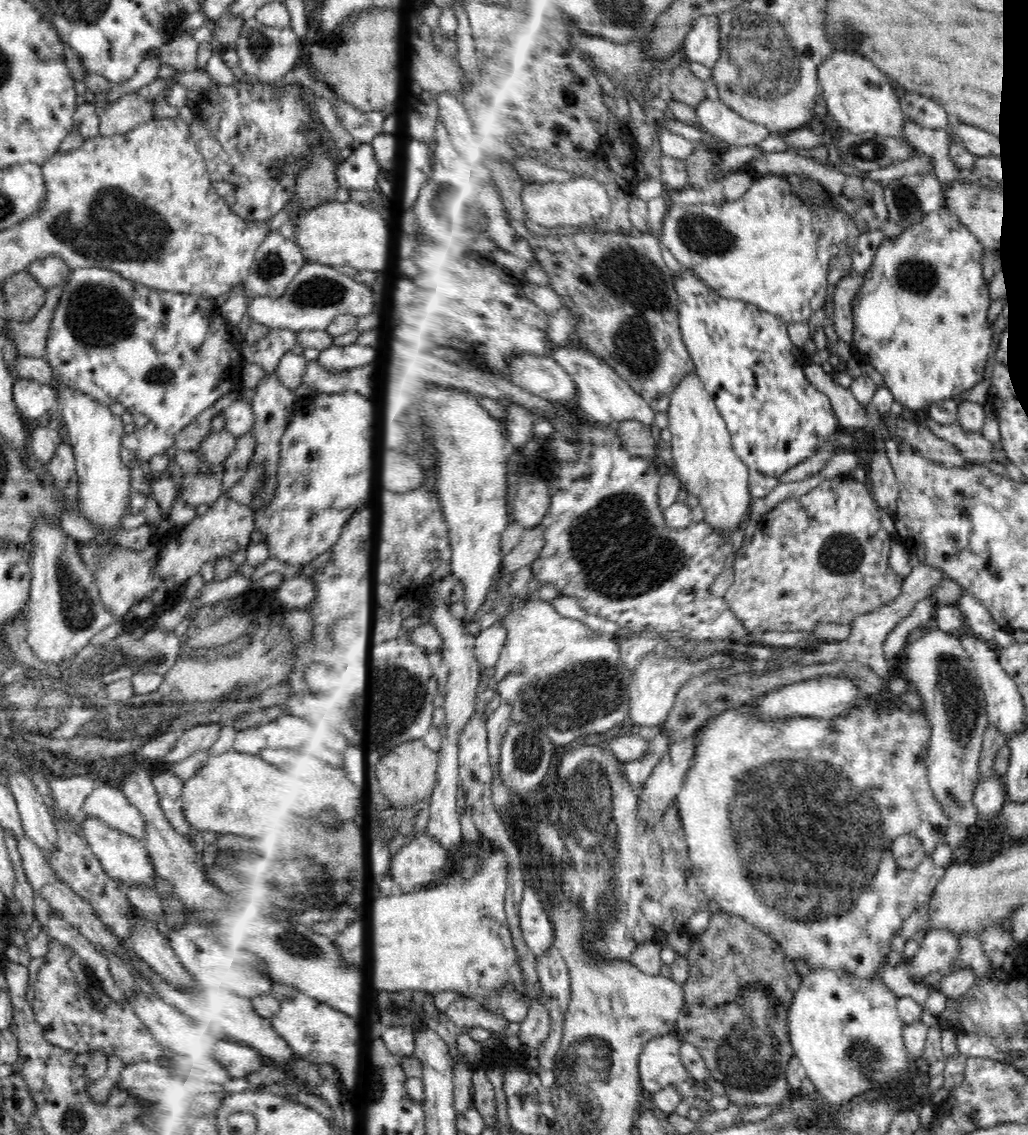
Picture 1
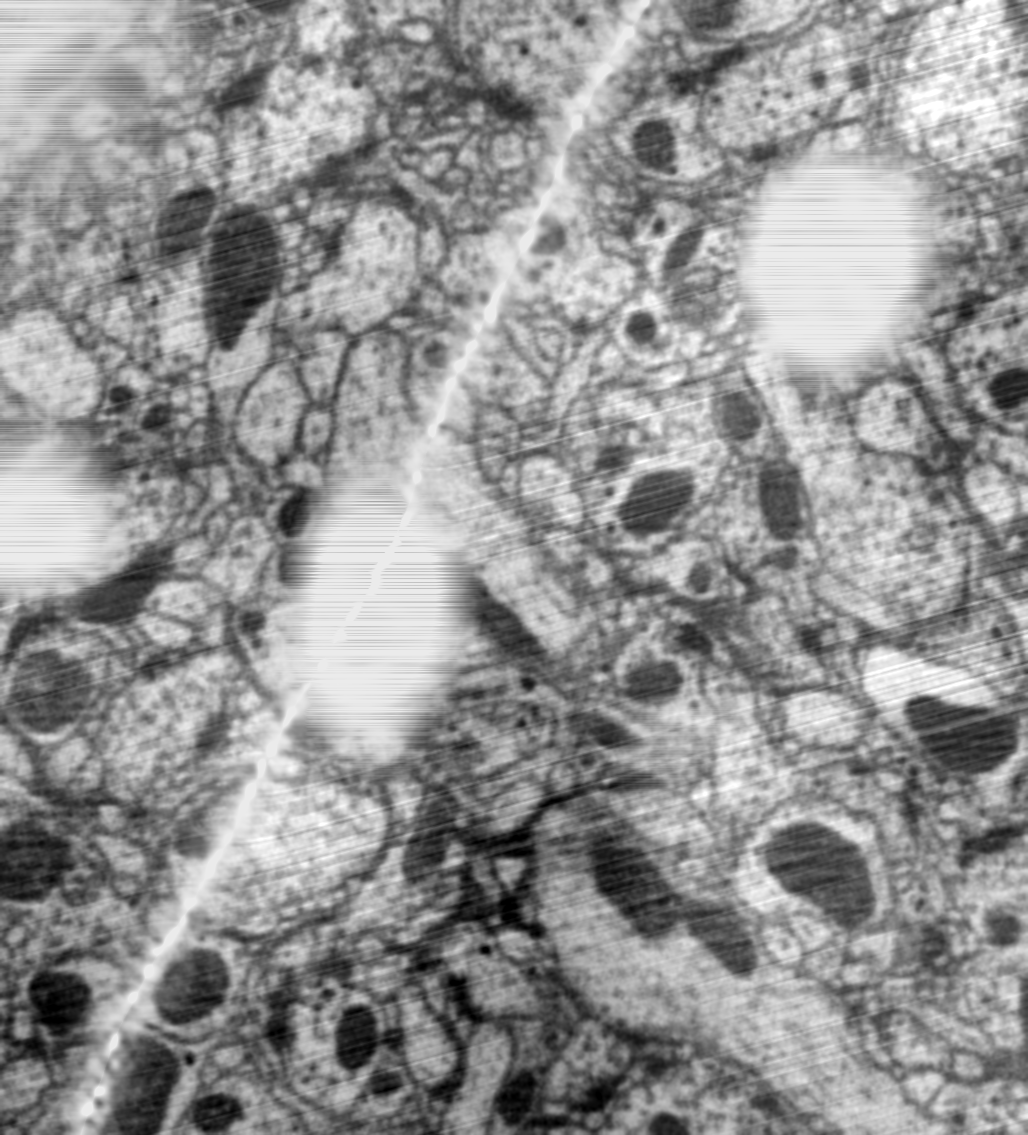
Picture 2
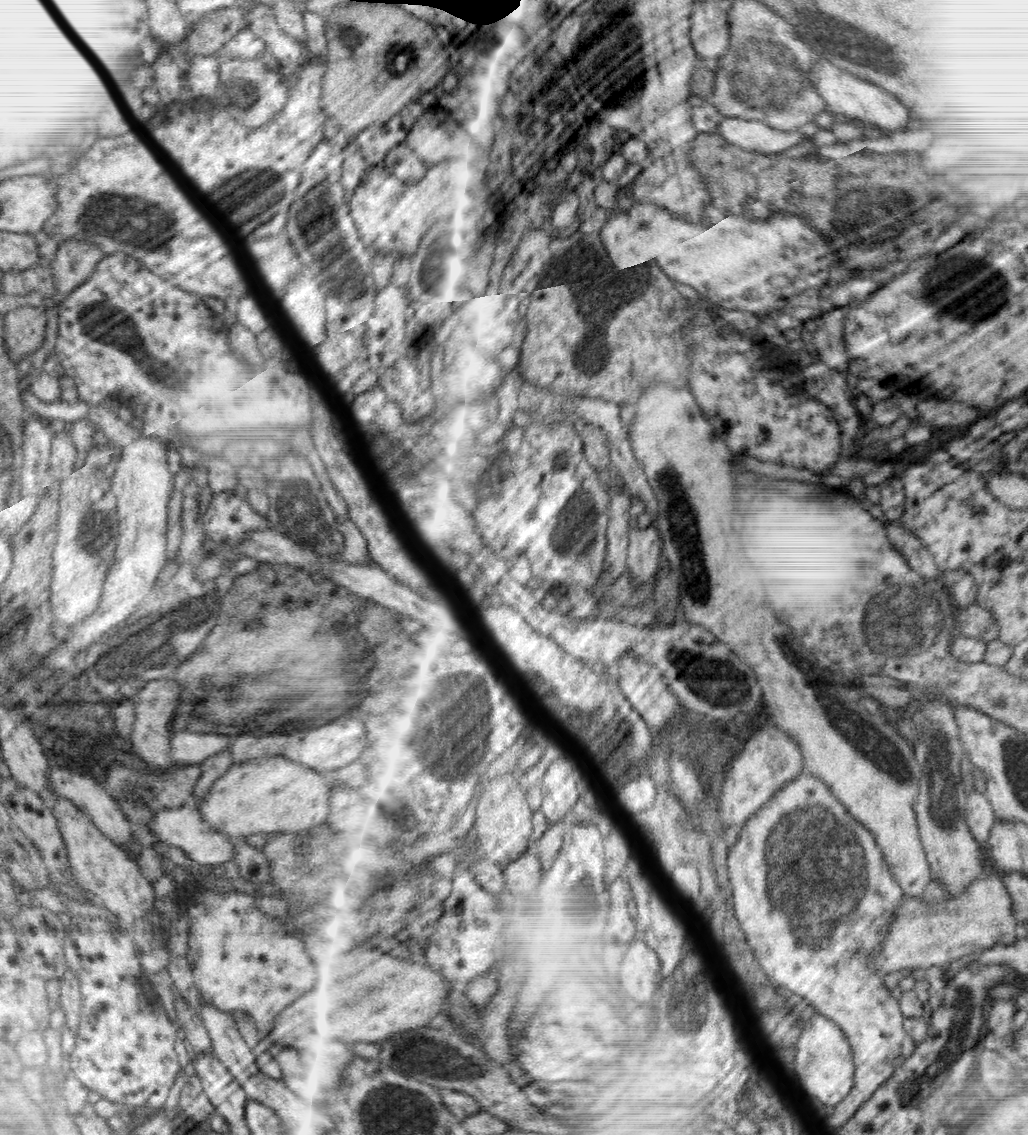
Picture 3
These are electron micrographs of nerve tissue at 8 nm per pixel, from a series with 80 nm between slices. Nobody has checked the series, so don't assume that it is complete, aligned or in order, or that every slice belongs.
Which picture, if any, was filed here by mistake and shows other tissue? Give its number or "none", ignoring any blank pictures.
2

